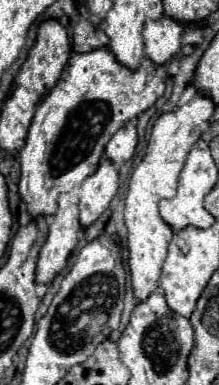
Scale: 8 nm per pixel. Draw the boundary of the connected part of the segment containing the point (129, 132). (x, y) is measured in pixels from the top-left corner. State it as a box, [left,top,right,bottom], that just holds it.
[104,123,138,163]

